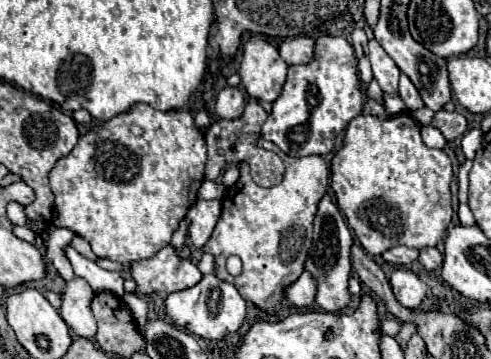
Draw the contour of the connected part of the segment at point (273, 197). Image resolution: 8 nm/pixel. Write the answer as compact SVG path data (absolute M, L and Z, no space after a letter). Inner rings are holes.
M263 138L257 140L259 146L273 150L285 162L285 178L273 188L261 188L253 182L249 165L239 164L240 178L233 188L227 188L223 196L221 218L209 238L201 248L215 256L215 274L217 278L237 286L245 300L251 300L261 310L279 310L283 300L283 288L295 282L311 248L313 218L319 206L319 200L327 194L329 186L329 168L321 156L303 156L293 158L285 156L273 142ZM231 254L237 254L243 260L243 272L231 276L225 268L225 262Z

